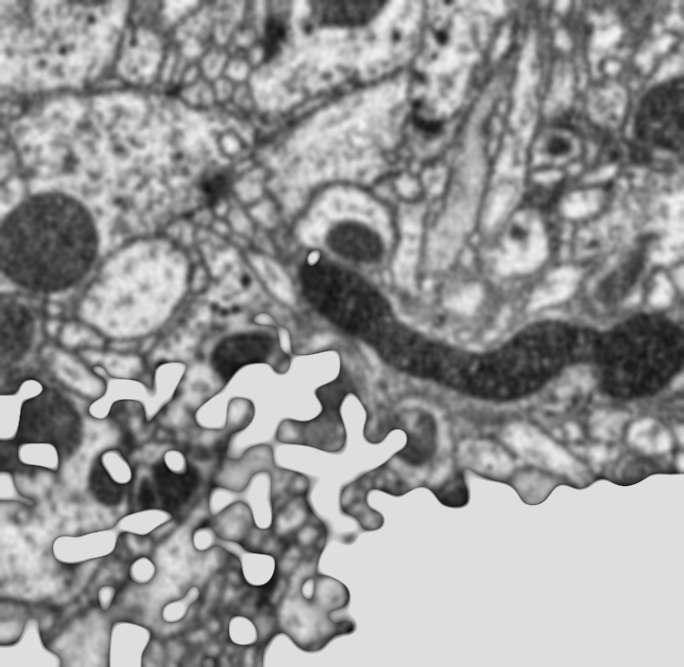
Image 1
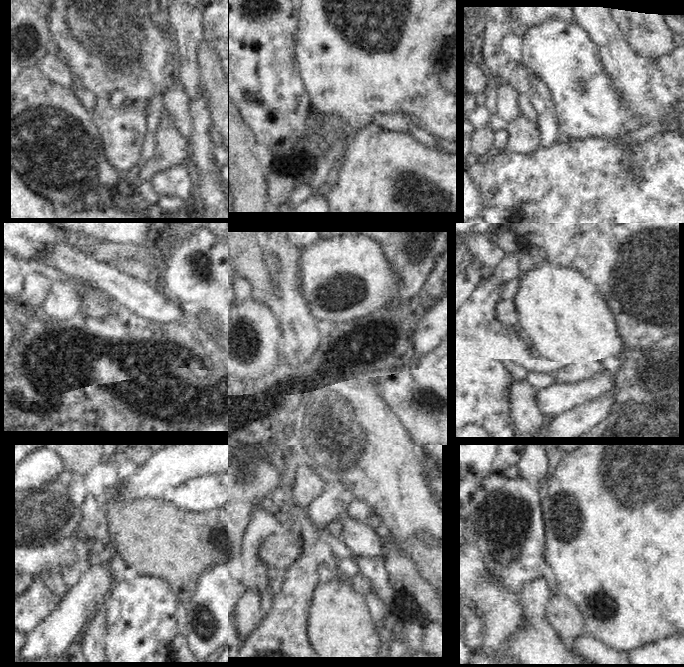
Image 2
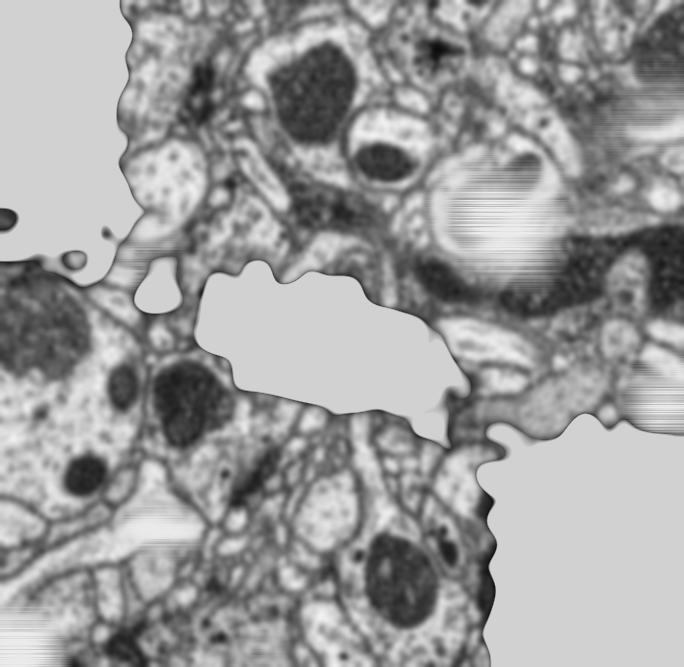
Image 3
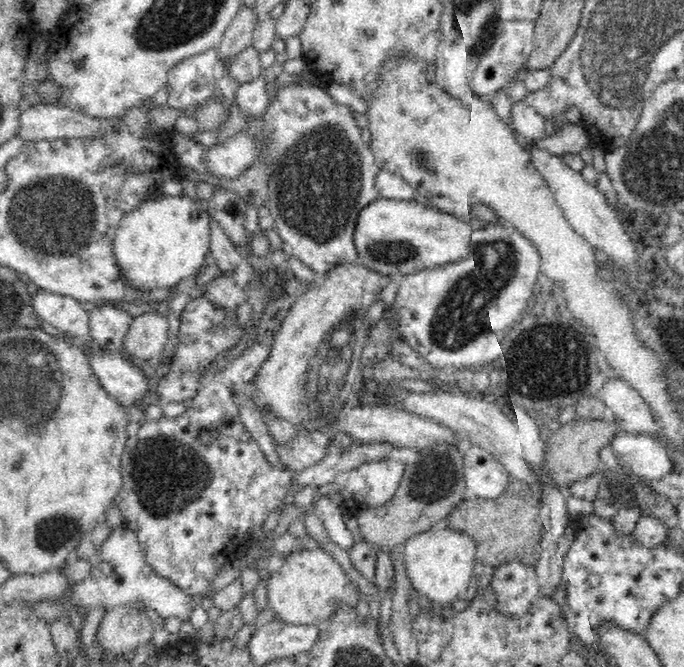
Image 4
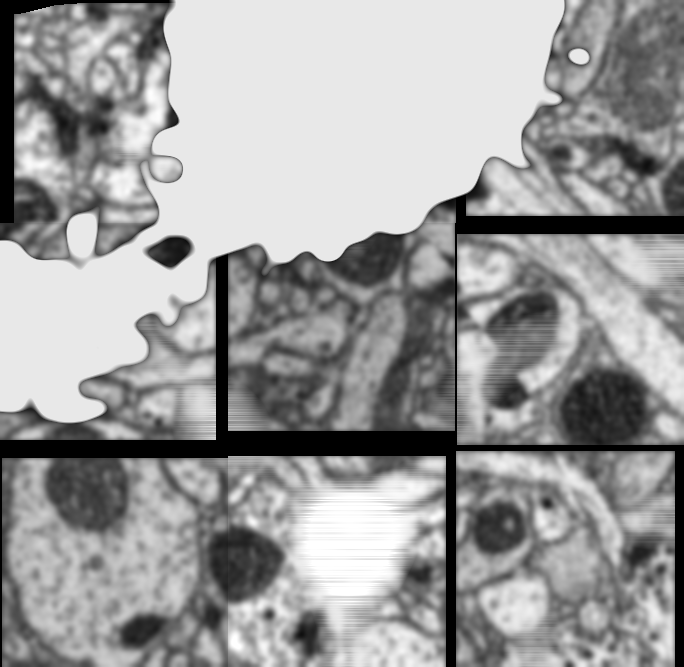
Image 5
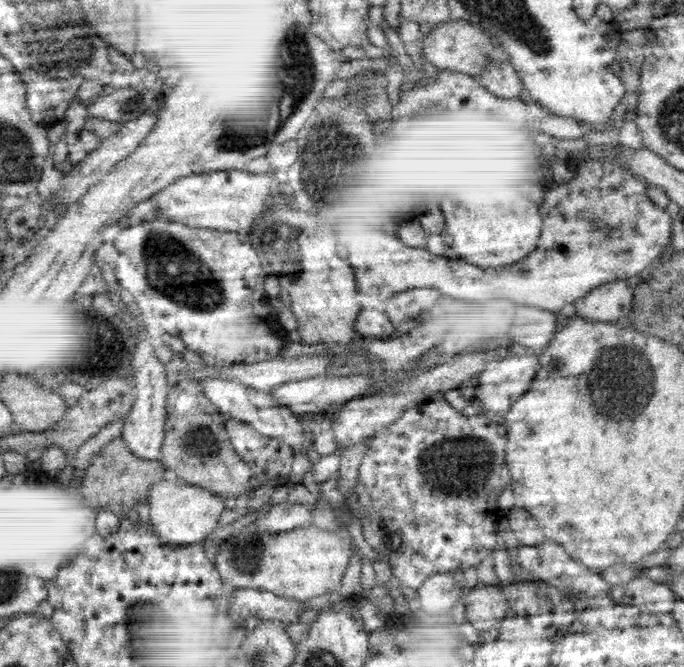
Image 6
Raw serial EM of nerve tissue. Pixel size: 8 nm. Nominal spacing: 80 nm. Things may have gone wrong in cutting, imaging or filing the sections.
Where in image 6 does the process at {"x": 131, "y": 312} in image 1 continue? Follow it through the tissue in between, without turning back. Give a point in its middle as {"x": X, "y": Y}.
{"x": 491, "y": 225}

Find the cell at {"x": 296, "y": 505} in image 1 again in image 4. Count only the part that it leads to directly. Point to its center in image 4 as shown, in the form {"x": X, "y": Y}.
{"x": 352, "y": 458}

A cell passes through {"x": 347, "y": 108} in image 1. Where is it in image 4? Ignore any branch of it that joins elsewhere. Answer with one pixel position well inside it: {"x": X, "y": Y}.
{"x": 322, "y": 175}

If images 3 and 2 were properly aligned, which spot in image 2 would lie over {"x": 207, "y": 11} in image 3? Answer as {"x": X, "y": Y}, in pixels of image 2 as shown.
{"x": 529, "y": 145}

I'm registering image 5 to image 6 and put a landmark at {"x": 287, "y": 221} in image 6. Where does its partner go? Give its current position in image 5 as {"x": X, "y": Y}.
{"x": 420, "y": 290}

